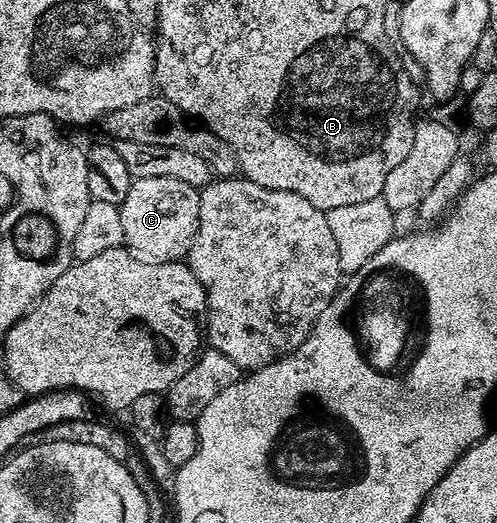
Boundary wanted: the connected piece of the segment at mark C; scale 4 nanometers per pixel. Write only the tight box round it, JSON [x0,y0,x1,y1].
[118,176,199,262]

